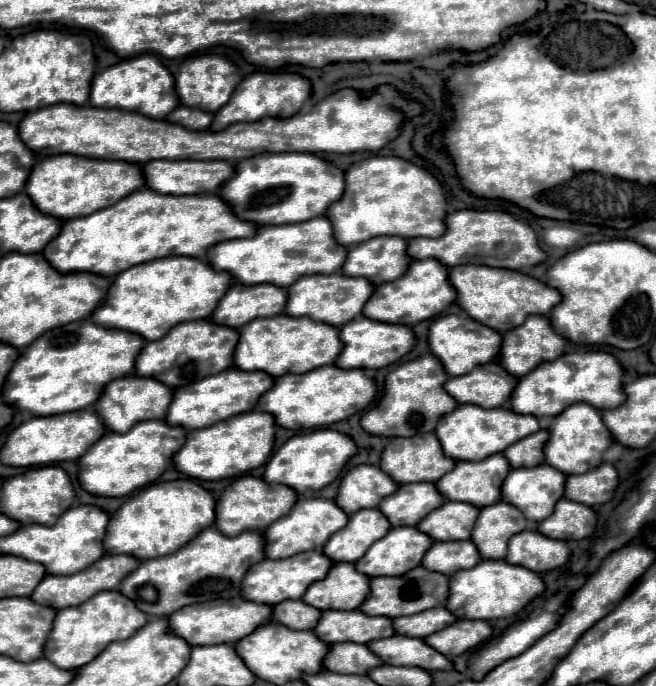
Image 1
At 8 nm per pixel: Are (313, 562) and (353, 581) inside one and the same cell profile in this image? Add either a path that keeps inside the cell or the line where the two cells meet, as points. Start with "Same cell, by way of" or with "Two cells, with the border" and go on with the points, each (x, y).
Two cells, with the border (303, 599), (309, 586), (324, 580), (327, 574), (329, 574), (329, 570), (333, 568), (334, 563)

